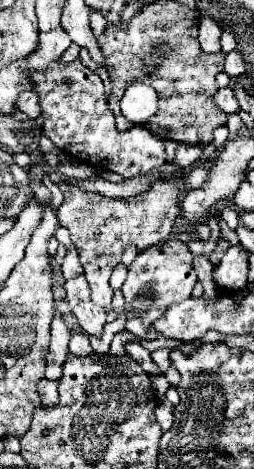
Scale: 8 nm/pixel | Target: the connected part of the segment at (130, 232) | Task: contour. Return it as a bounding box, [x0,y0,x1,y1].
[61,179,181,307]

